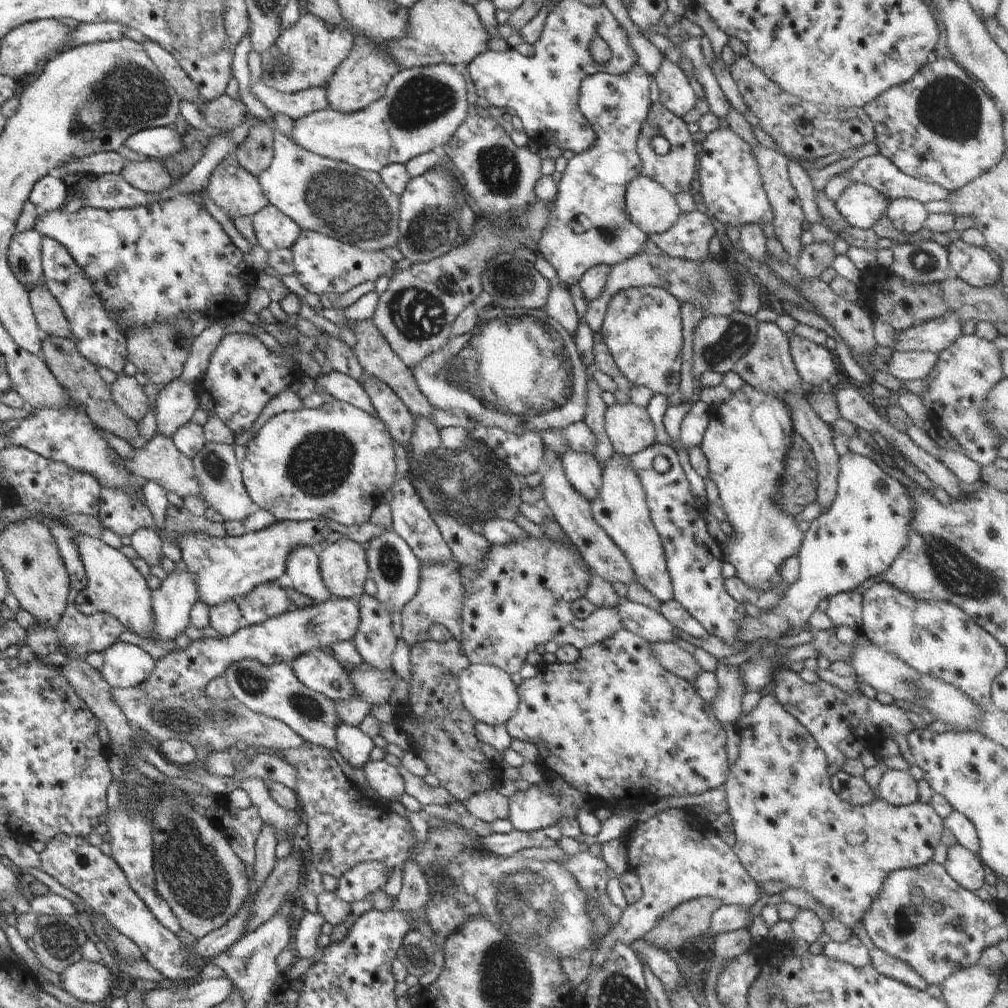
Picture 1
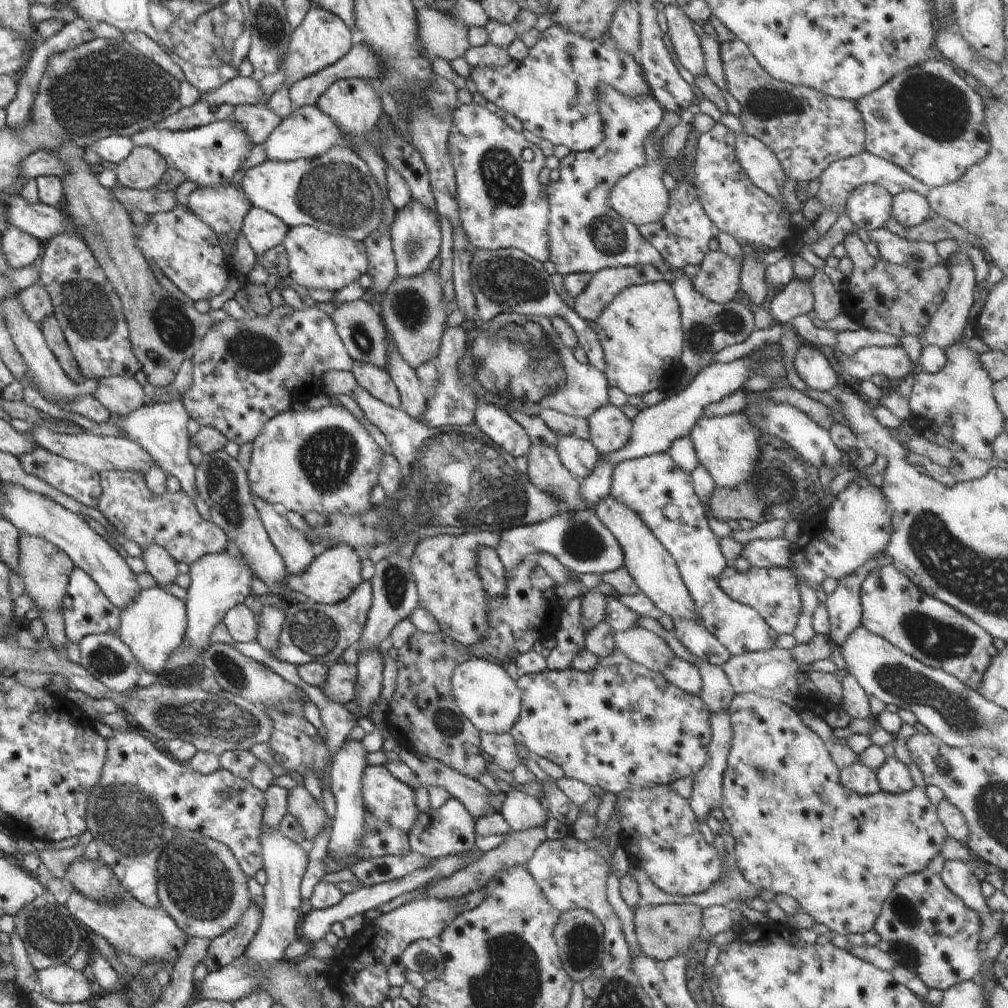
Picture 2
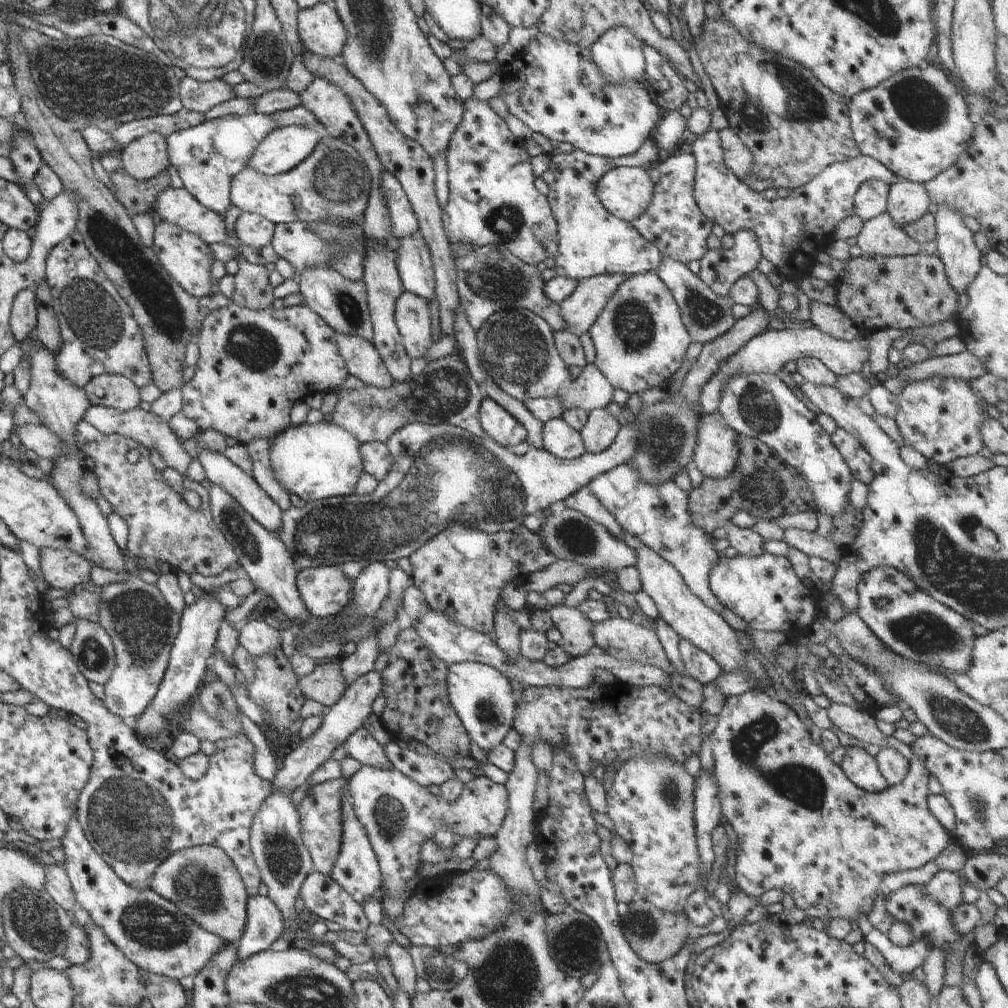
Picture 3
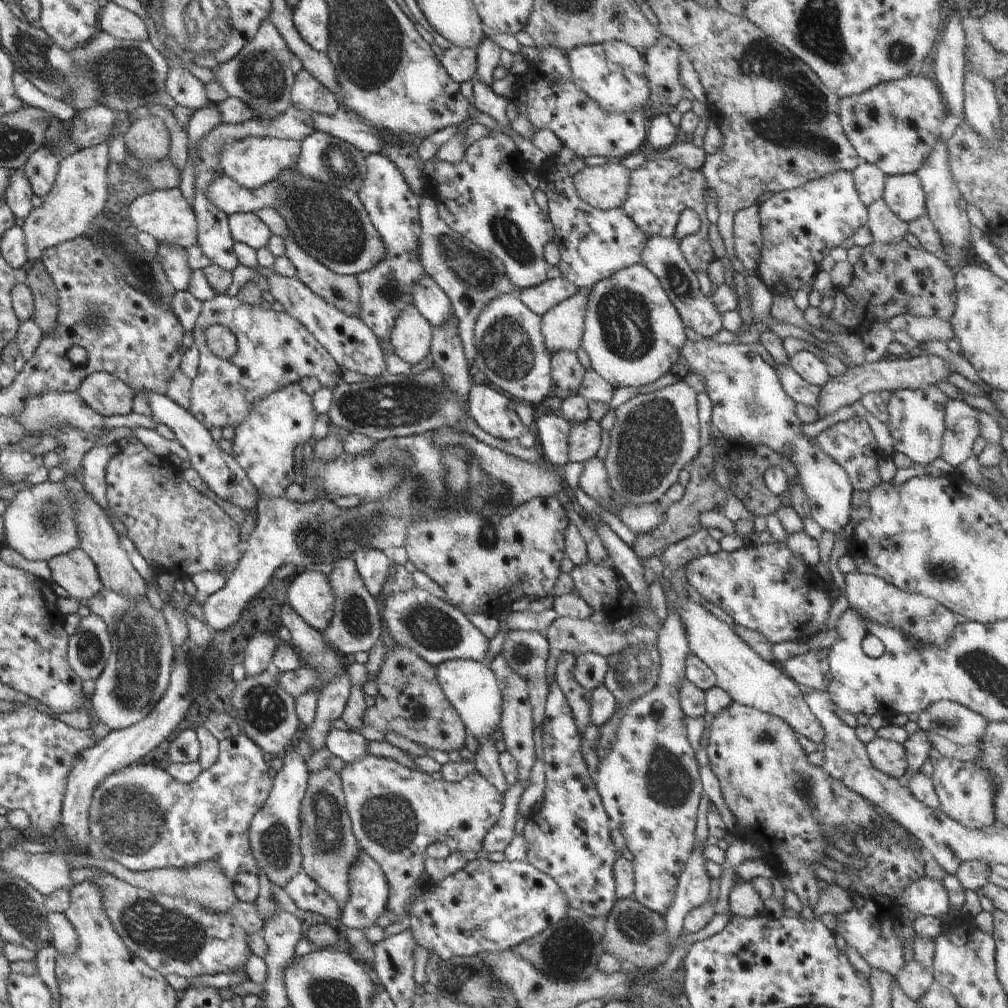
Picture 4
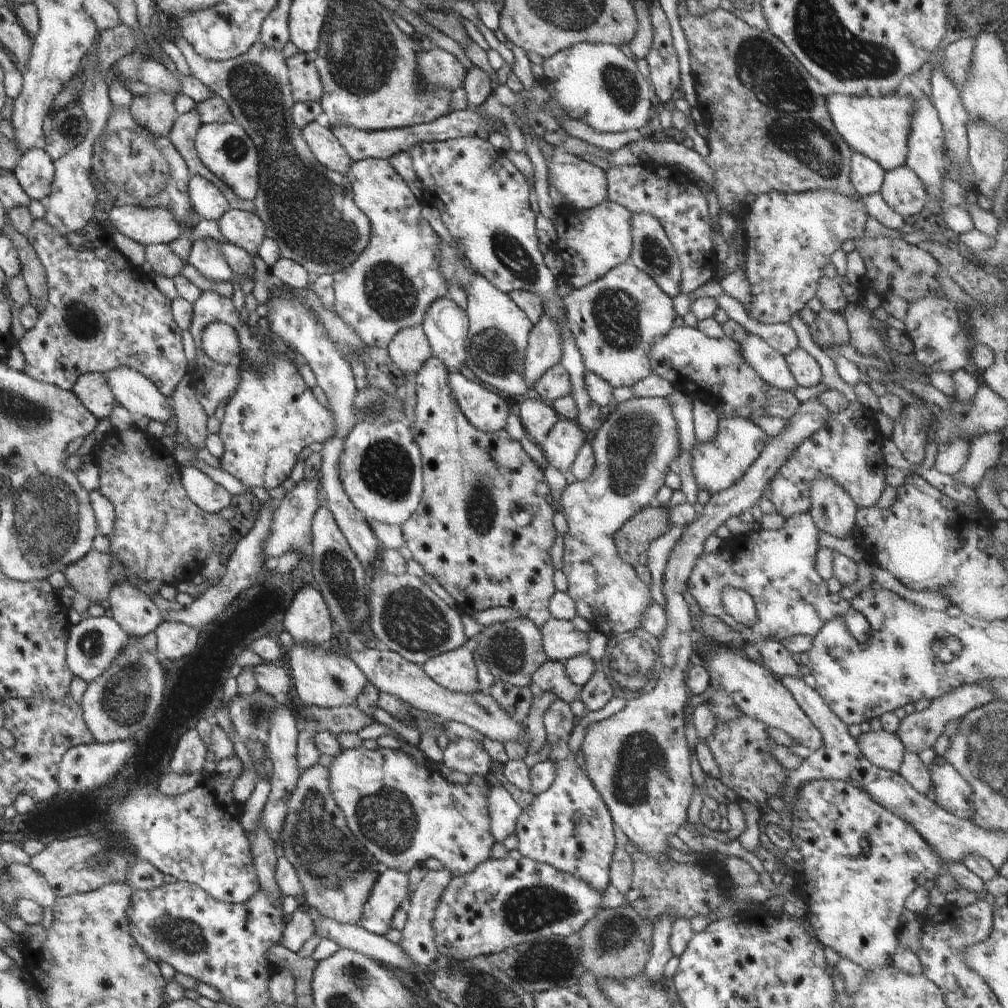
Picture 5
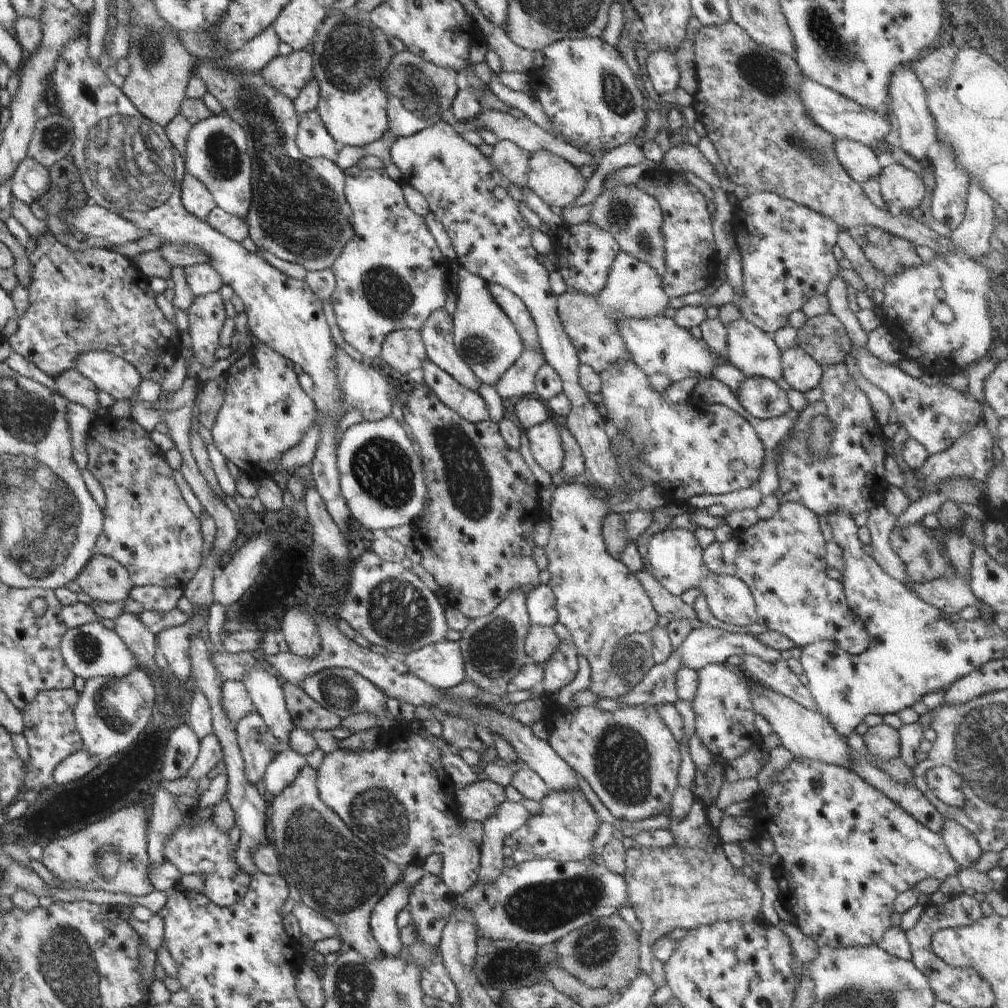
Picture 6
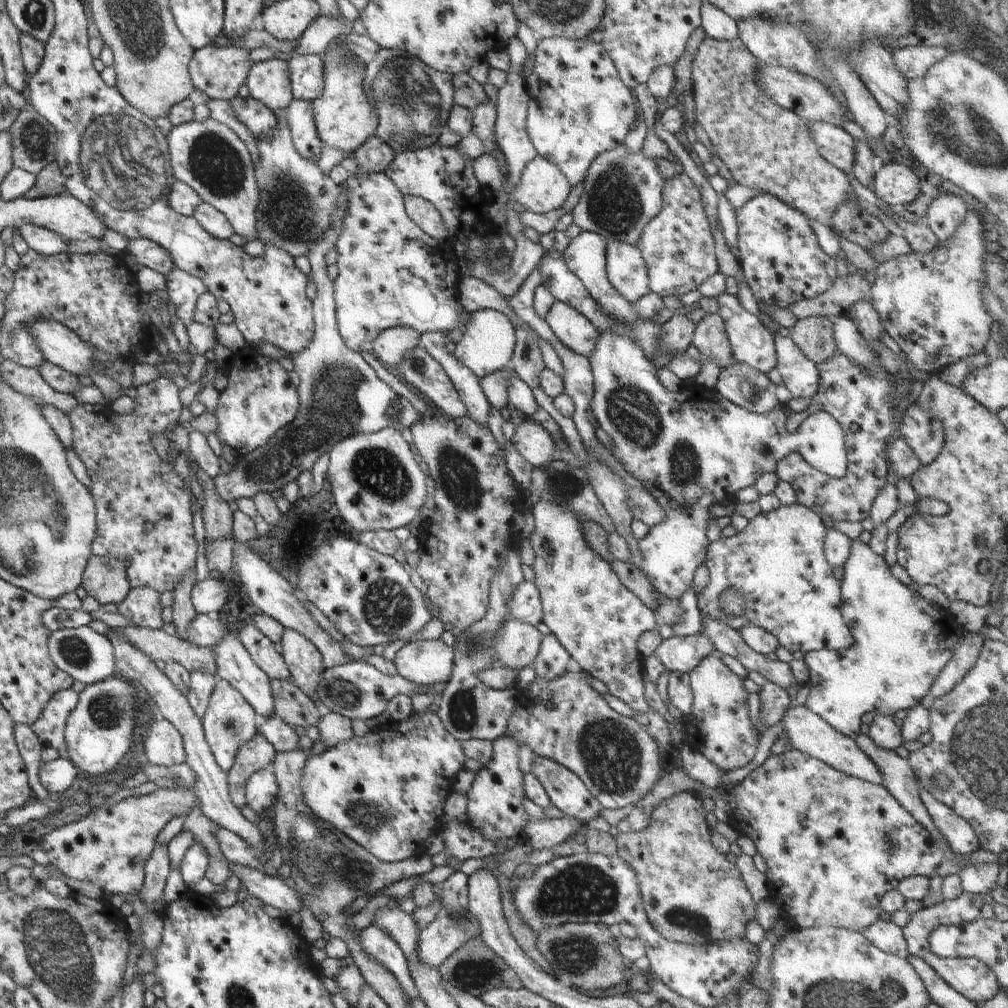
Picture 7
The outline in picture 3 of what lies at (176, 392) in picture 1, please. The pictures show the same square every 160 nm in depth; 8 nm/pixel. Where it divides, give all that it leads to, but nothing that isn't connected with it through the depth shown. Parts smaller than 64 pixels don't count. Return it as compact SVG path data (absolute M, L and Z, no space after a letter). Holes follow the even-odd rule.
M98 405L88 406L86 414L83 417L86 422L98 432L106 435L121 435L127 438L134 438L138 444L146 446L148 451L158 450L158 454L162 454L166 465L176 472L179 472L183 477L188 470L188 466L192 463L193 457L182 448L182 441L168 426L168 421L158 418L156 414L141 410L137 407L130 412L120 412L117 409L100 407Z

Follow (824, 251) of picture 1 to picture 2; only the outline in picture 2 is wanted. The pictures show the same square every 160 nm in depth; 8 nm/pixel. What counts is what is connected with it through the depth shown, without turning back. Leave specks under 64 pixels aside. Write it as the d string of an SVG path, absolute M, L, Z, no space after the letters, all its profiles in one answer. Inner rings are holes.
M795 278L786 284L768 306L774 324L788 325L800 314L812 315L815 300L809 282Z

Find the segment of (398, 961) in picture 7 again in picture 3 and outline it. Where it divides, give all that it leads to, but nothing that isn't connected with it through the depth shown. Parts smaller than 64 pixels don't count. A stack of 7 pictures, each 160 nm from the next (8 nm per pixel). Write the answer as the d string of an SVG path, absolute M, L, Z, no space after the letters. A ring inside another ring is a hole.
M347 786L342 788L342 846L340 854L336 858L336 864L332 866L332 879L358 904L362 904L366 898L374 898L374 894L382 888L381 869L368 840L368 834L364 832L362 824L358 822L354 808L350 804L350 790Z

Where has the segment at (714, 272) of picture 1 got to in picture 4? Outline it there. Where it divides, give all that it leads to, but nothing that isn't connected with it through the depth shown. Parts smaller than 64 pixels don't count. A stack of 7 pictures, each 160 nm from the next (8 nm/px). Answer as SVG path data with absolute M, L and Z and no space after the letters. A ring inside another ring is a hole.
M591 287L578 289L576 294L570 298L559 302L554 308L551 308L544 316L541 316L541 331L544 337L544 344L551 352L559 350L574 351L581 346L583 337L583 326L585 323L585 312Z

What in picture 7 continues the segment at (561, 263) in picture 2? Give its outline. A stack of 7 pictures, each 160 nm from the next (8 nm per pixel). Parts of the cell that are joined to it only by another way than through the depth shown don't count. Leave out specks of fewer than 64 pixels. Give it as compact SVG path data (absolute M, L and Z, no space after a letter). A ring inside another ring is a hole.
M582 231L570 239L562 252L566 266L582 281L590 296L608 314L623 322L623 328L618 331L600 332L595 351L589 358L594 379L591 408L613 444L614 458L618 458L620 464L665 508L667 519L653 526L644 539L637 540L637 545L643 558L641 570L649 577L653 587L666 598L678 601L691 588L696 568L705 562L710 544L706 538L706 523L710 519L708 507L722 500L725 492L735 493L746 486L754 486L759 476L774 473L777 462L790 453L800 453L812 468L825 475L846 476L845 434L839 422L826 411L811 414L801 422L795 433L790 434L785 427L787 414L782 405L771 413L759 415L730 402L715 388L709 389L704 385L685 384L677 393L666 390L655 375L655 366L650 364L638 343L631 338L629 328L636 320L637 313L633 304L622 298L610 284L606 270L606 245L607 239L603 236Z

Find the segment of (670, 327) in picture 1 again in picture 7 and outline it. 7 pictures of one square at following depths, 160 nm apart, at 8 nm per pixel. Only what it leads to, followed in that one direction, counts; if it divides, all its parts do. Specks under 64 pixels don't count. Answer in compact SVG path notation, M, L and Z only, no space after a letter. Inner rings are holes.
M607 240L606 270L610 284L629 303L651 292L649 274L639 248L617 240ZM554 301L545 320L562 344L590 358L601 334L581 312L562 301Z

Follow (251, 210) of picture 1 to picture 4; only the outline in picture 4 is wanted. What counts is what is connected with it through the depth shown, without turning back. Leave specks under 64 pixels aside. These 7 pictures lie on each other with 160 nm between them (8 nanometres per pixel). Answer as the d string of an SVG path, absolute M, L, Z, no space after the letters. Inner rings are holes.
M179 186L171 189L154 189L153 191L139 196L130 204L127 216L127 220L124 221L125 225L128 225L133 232L148 232L150 236L154 236L158 244L164 241L173 242L185 249L199 244L199 240L197 239L197 220L193 206L182 194Z

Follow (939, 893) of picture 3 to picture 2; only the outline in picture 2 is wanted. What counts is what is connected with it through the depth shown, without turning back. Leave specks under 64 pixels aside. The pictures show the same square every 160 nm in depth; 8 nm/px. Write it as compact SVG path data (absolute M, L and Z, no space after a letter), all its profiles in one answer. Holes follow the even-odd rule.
M960 860L946 861L939 876L942 884L954 896L958 896L970 910L974 910L982 916L992 913L984 896L982 896L982 877L975 875L966 862L960 862Z

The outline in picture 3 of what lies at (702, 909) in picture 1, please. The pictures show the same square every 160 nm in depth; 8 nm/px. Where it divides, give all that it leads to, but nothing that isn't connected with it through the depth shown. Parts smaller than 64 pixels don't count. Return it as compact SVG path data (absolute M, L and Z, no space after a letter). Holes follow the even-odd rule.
M637 897L628 904L626 915L620 916L620 930L630 944L630 948L638 958L648 963L660 964L668 958L676 956L682 949L682 944L687 938L689 920L685 914L668 914L658 910L654 904Z

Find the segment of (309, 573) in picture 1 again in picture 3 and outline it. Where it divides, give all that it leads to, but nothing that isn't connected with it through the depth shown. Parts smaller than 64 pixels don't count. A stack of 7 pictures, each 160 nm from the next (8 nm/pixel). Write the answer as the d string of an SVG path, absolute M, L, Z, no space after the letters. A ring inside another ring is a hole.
M198 446L196 460L204 468L206 478L210 483L220 486L226 494L230 494L265 530L276 533L282 528L282 510L264 493L262 488L257 486L249 473L244 472L242 468L226 458L223 452L212 452L212 450L206 450L204 446Z

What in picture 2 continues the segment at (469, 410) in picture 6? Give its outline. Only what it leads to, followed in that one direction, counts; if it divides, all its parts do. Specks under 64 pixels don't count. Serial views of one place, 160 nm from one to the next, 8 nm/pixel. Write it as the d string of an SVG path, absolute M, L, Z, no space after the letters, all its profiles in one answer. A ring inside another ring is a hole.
M480 404L475 412L474 425L514 459L530 453L530 438L526 430L499 404Z

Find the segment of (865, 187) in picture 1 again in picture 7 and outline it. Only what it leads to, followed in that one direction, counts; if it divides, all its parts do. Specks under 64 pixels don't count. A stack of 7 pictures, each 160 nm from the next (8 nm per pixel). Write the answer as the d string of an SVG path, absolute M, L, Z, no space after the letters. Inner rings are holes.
M827 122L807 123L810 134L818 147L818 152L830 164L837 166L848 177L852 177L855 161L855 138L842 127L835 127Z

